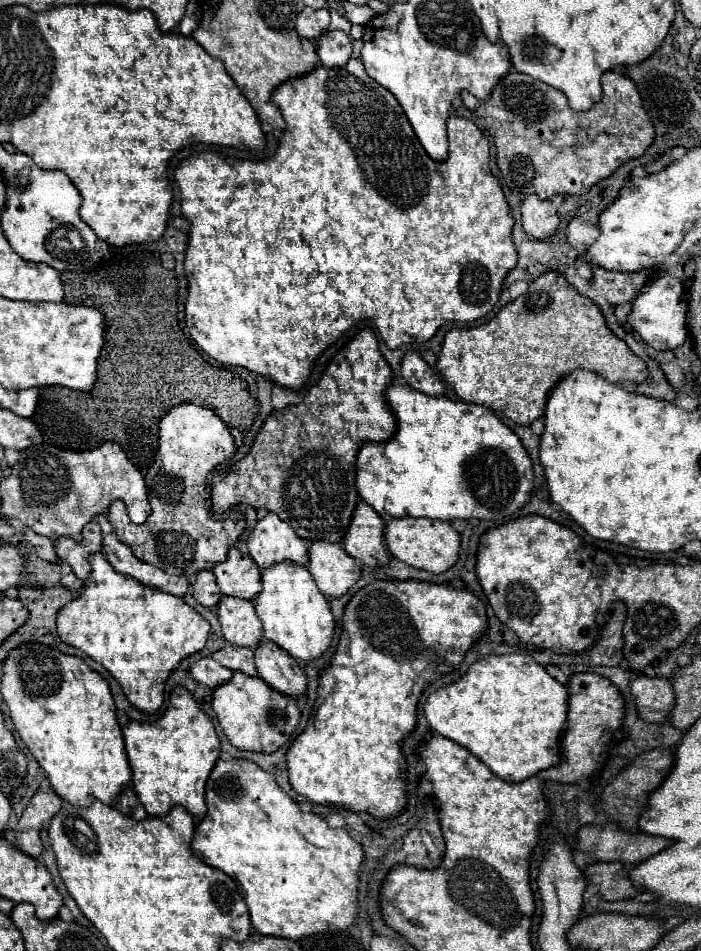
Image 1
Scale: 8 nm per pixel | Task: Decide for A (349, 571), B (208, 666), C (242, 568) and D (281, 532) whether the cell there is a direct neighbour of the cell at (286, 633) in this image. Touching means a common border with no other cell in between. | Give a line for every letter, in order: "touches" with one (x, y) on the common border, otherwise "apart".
A: touches (316, 584)
B: apart
C: touches (261, 586)
D: touches (285, 560)

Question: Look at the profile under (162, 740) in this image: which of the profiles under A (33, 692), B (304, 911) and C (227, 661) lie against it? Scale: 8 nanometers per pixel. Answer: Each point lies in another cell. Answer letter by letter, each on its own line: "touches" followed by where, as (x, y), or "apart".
A: touches (126, 755)
B: touches (205, 792)
C: apart

